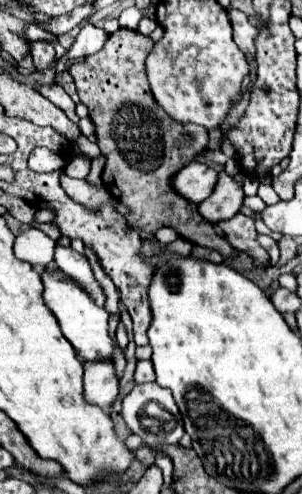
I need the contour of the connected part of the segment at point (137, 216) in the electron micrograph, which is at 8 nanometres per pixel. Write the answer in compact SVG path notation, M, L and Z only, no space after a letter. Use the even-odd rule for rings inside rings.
M120 28L108 36L100 52L86 56L70 68L80 102L88 108L88 116L96 126L96 142L106 158L102 172L104 188L132 210L126 220L136 230L154 234L158 228L168 226L192 244L218 250L222 258L236 256L238 250L226 238L220 238L212 224L200 218L196 204L190 204L172 190L172 176L206 148L208 132L196 124L178 124L156 106L144 68L152 46L152 38Z

